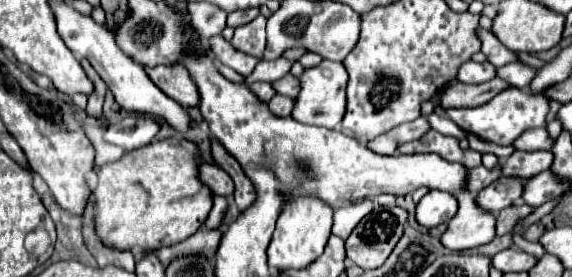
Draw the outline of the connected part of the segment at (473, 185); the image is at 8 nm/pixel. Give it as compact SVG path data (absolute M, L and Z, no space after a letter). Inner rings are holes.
M484 166L470 168L468 176L466 176L466 190L476 194L476 192L480 192L482 188L486 188L490 182L494 182L498 178L500 178L500 166L496 166L496 170L492 170L492 172L488 172Z

